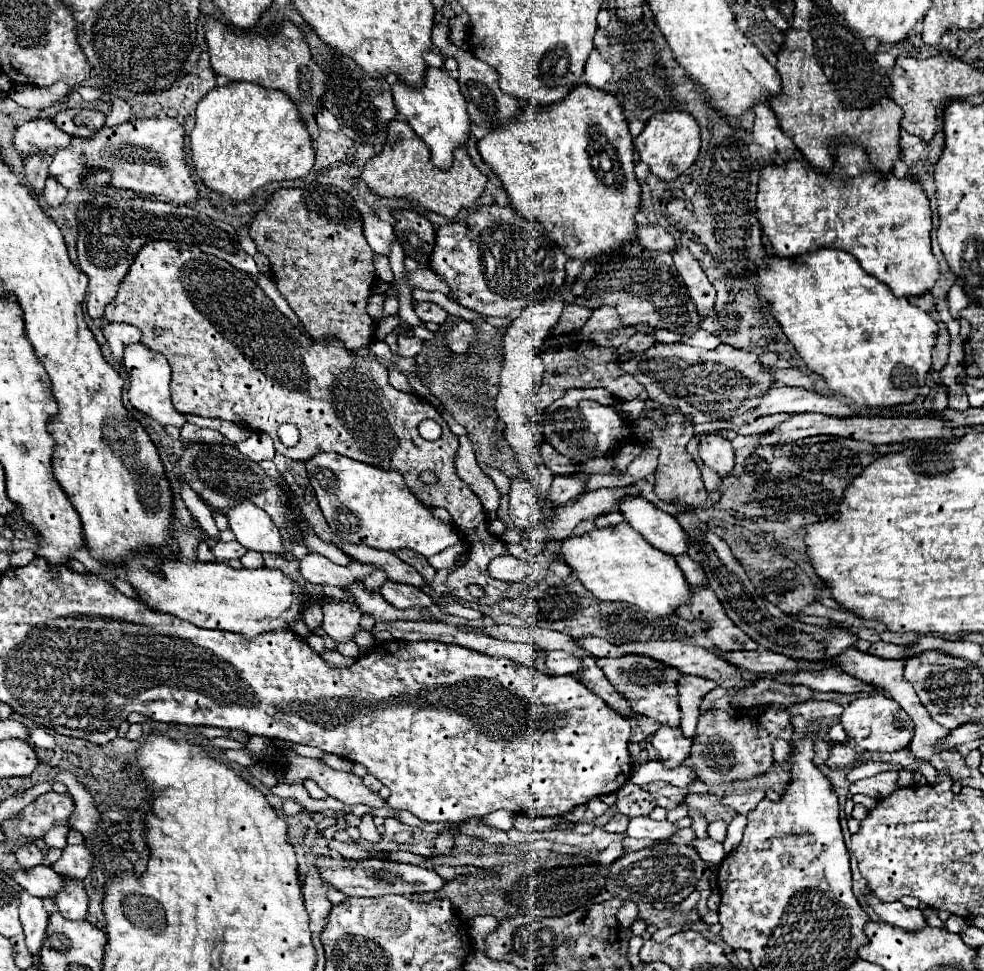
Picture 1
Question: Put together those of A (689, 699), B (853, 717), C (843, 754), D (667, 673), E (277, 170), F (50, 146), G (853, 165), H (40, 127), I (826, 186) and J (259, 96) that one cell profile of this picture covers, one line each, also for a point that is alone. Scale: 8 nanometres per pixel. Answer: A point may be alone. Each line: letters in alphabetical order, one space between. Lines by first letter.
A
B
C
D
E J
F H
G I

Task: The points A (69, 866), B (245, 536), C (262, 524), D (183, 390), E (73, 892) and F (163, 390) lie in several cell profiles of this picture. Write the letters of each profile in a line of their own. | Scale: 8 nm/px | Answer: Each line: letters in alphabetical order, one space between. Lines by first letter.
A
B C
D
E
F

